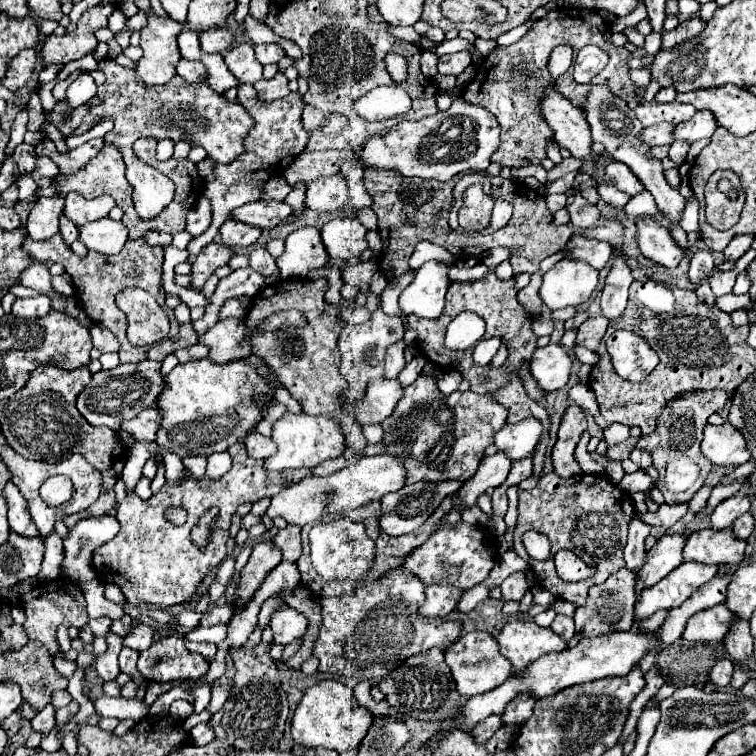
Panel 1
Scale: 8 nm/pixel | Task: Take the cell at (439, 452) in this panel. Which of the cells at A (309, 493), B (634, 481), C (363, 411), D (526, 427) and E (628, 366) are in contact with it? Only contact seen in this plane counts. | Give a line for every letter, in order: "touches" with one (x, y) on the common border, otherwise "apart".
A: touches (403, 461)
B: apart
C: touches (395, 405)
D: touches (496, 431)
E: apart

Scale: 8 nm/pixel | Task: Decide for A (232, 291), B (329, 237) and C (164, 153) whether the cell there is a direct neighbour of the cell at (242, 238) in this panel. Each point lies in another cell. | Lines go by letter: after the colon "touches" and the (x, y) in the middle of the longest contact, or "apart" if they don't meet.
A: apart
B: apart
C: apart

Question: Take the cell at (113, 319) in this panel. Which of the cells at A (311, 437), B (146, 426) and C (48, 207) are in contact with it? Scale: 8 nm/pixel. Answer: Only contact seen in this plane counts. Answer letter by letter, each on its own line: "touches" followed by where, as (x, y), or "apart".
A: apart
B: apart
C: touches (41, 240)

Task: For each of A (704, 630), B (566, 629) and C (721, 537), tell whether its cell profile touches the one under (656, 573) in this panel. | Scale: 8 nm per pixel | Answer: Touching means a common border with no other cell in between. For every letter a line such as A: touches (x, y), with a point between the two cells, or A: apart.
A: apart
B: apart
C: touches (683, 550)

